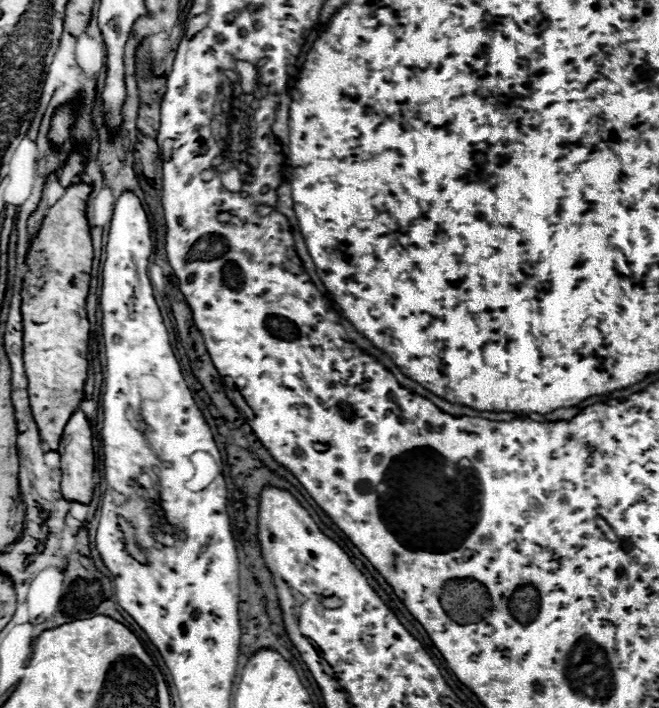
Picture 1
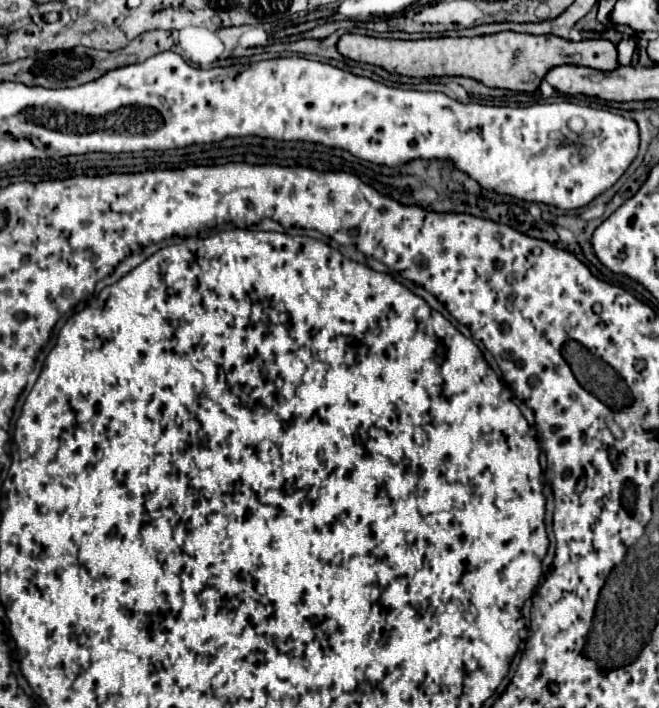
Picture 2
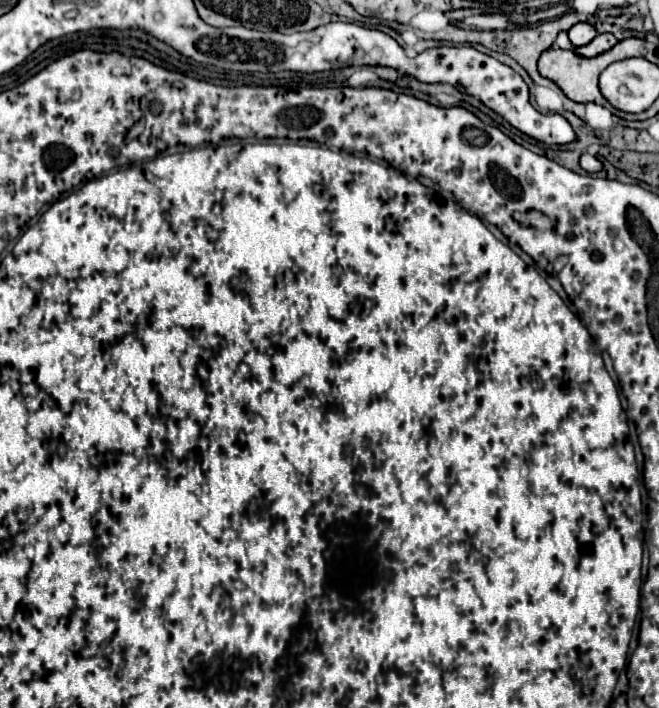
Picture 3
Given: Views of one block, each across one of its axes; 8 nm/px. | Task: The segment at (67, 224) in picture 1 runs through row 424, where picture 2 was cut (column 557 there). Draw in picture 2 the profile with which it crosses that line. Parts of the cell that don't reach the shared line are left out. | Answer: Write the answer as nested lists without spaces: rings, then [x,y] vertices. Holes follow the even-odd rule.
[[[500,32],[492,36],[474,38],[426,38],[426,40],[384,40],[372,36],[344,34],[336,44],[338,52],[350,60],[366,62],[384,68],[390,74],[402,74],[412,78],[430,76],[466,76],[474,78],[490,88],[504,88],[514,92],[538,90],[546,72],[560,64],[590,66],[594,70],[614,70],[618,66],[616,46],[608,40],[580,40],[570,42],[554,34],[532,36],[518,32]]]

